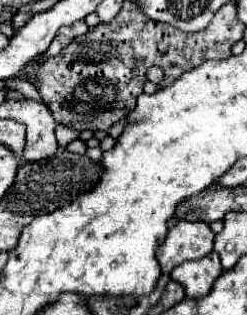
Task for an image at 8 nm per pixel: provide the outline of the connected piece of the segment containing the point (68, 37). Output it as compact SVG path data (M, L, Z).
M77 21L77 23L73 23L73 25L67 25L67 27L61 27L59 31L57 31L57 35L55 35L55 41L51 43L51 47L47 49L47 53L45 55L57 55L67 43L71 43L75 37L81 37L81 35L85 35L87 33L87 25L85 25L85 21Z

